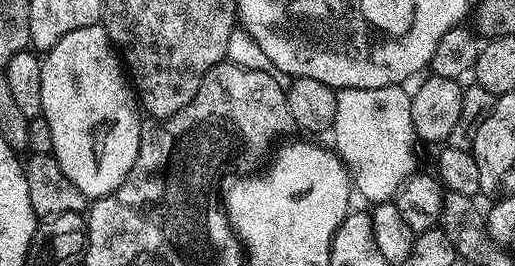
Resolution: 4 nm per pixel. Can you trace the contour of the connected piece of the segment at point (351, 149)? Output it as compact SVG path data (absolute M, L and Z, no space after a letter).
M403 86L337 90L333 146L340 158L353 167L357 192L370 201L369 204L391 202L417 170L415 145L418 140L411 120L411 104L411 94Z

